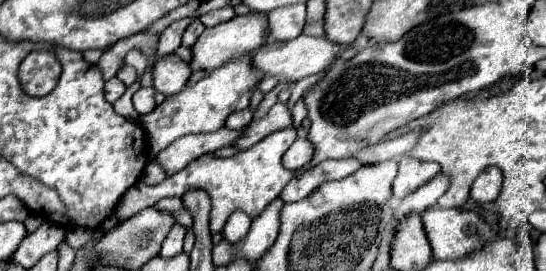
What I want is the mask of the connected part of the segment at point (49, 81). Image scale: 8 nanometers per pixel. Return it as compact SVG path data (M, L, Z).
M30 52L22 68L18 70L18 80L30 96L46 96L60 78L60 62L52 52Z

